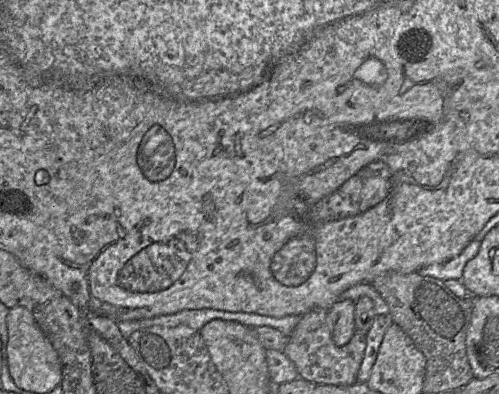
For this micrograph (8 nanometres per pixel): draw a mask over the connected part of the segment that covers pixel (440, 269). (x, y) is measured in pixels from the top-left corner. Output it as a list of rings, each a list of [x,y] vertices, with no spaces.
[[[473,239],[459,255],[443,263],[422,267],[417,272],[423,276],[441,279],[443,282],[448,279],[460,280],[466,263],[477,255],[480,245],[481,241]]]

